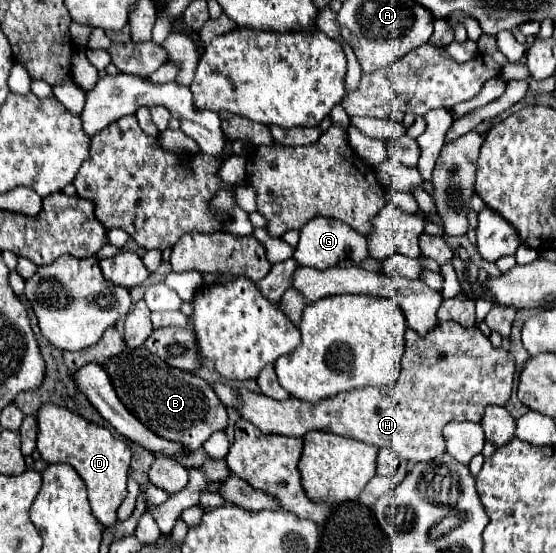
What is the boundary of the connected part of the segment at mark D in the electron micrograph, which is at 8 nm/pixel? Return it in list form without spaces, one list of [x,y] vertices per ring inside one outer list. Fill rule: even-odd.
[[[44,403],[36,413],[38,423],[38,451],[48,463],[68,463],[84,479],[88,487],[88,499],[94,517],[110,527],[116,523],[116,507],[126,497],[126,481],[130,471],[130,447],[116,439],[106,427],[86,421],[84,417],[58,407],[54,403]]]

